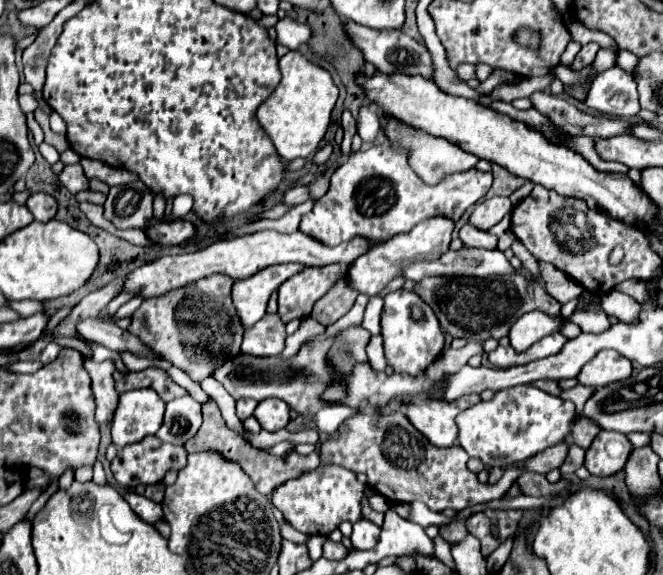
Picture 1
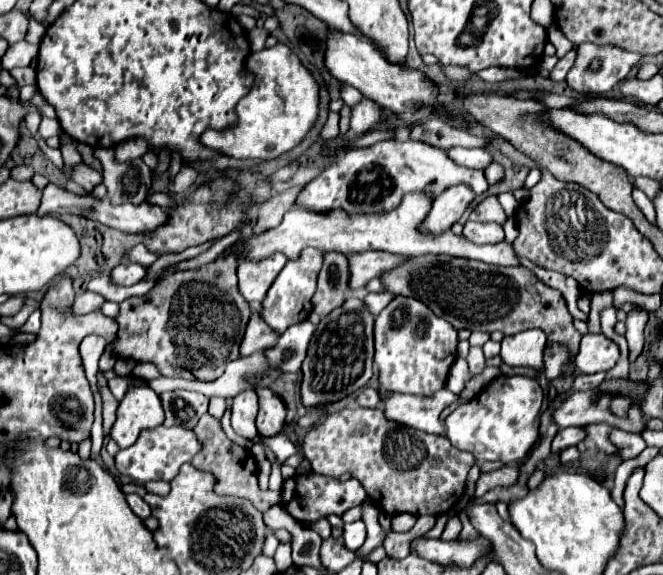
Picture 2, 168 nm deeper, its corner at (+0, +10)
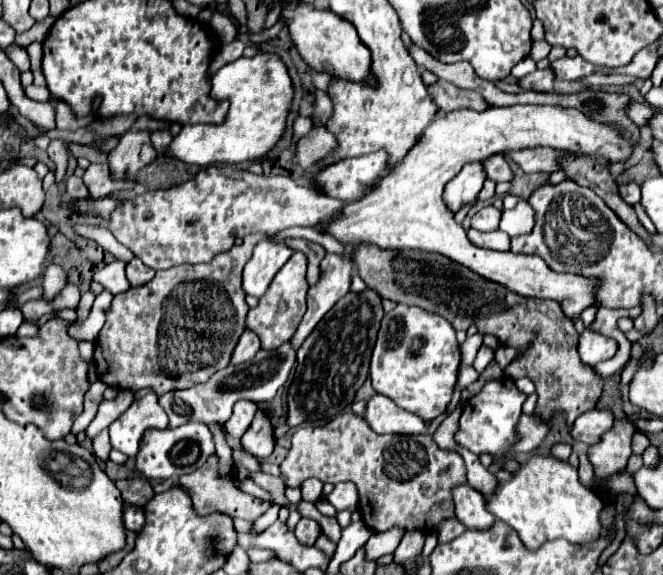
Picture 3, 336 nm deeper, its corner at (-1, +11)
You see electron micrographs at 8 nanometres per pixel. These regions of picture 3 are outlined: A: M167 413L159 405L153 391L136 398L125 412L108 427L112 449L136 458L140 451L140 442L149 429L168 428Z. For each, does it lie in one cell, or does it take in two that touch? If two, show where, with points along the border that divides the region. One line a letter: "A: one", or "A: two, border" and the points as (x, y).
A: one

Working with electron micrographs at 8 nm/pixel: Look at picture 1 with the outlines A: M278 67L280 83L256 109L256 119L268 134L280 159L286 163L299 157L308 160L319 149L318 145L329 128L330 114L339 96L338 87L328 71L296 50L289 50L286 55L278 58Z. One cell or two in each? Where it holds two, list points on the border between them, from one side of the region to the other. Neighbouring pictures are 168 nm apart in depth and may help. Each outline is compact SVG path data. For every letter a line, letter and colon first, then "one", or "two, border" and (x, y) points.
A: one

